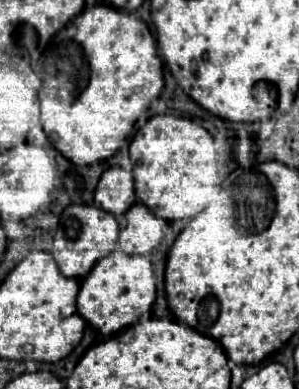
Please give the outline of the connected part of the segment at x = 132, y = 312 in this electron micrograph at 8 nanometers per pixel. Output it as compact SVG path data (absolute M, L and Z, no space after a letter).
M113 250L93 266L89 276L83 278L77 296L77 314L103 334L115 334L121 328L135 324L145 312L151 310L153 302L155 274L149 256L129 256Z

